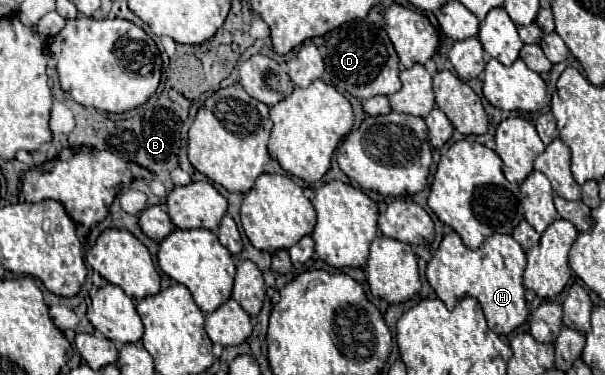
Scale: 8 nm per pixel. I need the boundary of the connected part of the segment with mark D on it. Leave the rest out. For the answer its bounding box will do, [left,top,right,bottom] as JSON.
[322,20,402,100]

